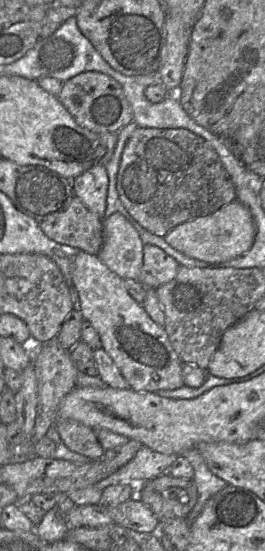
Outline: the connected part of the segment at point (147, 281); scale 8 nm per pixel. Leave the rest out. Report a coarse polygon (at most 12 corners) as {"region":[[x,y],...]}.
{"region":[[145,244],[138,281],[146,288],[170,282],[180,264]]}

